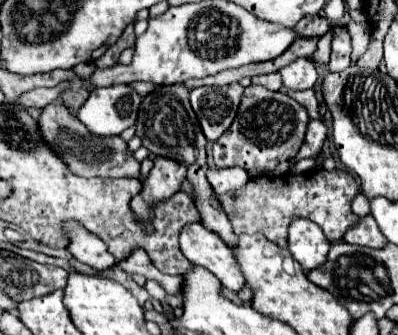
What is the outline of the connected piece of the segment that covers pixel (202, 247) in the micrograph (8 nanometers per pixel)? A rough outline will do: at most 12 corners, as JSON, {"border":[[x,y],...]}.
{"border":[[202,222],[180,232],[182,254],[224,288],[244,286],[232,250]]}

